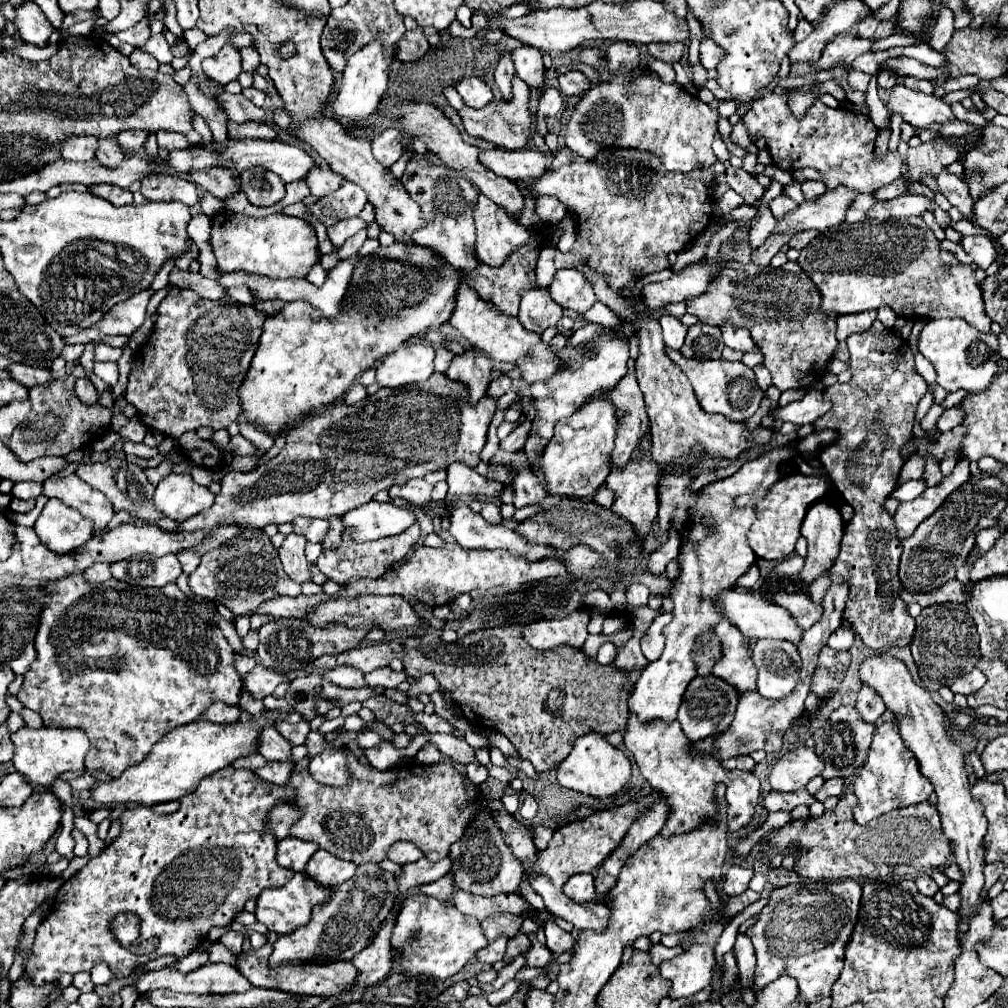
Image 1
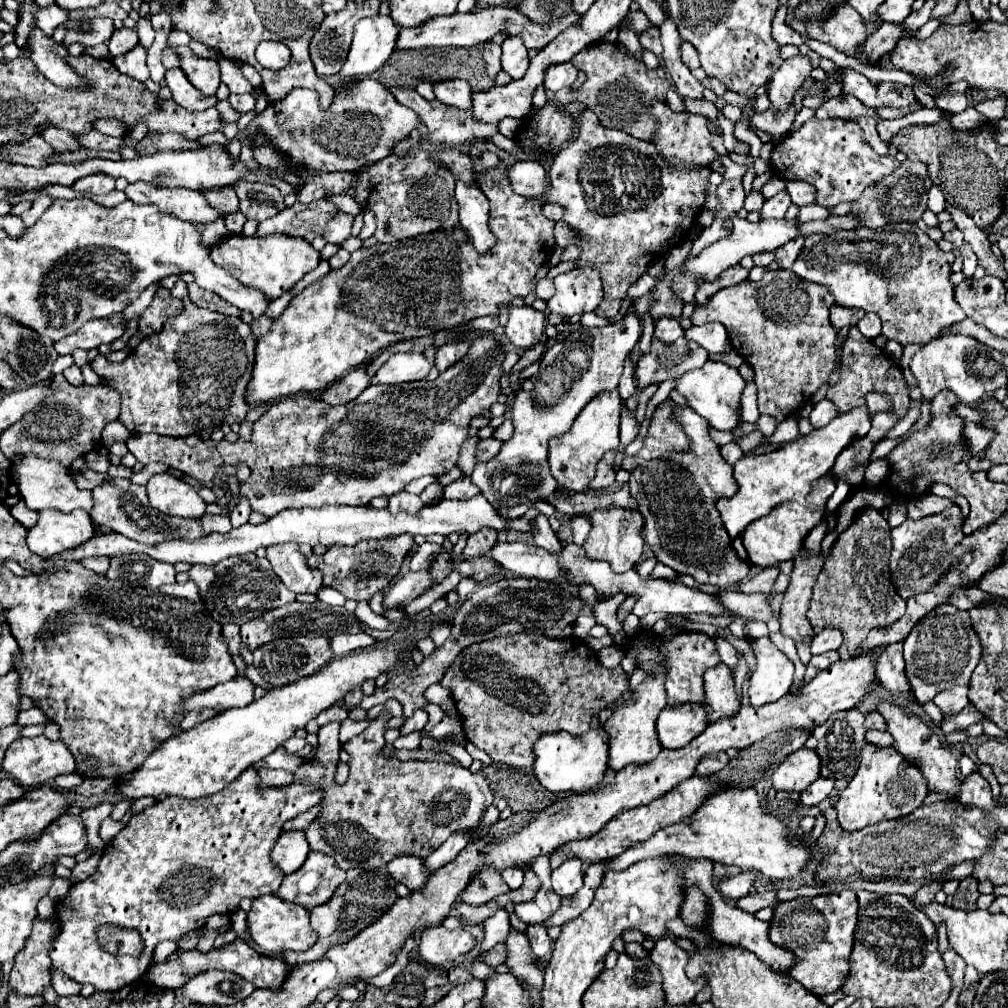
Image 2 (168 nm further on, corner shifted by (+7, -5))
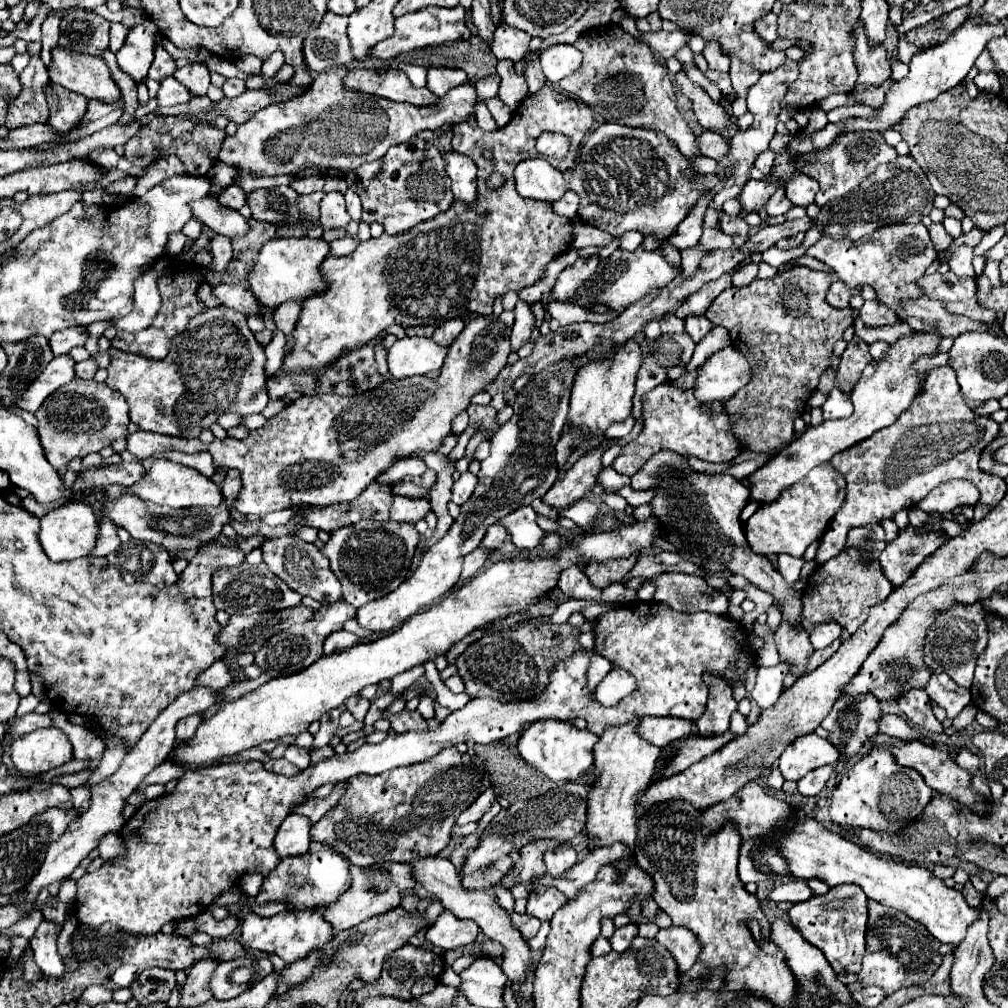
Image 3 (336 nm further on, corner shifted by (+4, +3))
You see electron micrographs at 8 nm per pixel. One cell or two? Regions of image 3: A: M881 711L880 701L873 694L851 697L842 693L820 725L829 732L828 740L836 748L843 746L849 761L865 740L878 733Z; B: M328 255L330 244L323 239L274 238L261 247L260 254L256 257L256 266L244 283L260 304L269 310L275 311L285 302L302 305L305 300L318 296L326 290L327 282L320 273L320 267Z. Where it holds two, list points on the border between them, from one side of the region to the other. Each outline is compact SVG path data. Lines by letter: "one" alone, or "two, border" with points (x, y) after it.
A: one
B: one

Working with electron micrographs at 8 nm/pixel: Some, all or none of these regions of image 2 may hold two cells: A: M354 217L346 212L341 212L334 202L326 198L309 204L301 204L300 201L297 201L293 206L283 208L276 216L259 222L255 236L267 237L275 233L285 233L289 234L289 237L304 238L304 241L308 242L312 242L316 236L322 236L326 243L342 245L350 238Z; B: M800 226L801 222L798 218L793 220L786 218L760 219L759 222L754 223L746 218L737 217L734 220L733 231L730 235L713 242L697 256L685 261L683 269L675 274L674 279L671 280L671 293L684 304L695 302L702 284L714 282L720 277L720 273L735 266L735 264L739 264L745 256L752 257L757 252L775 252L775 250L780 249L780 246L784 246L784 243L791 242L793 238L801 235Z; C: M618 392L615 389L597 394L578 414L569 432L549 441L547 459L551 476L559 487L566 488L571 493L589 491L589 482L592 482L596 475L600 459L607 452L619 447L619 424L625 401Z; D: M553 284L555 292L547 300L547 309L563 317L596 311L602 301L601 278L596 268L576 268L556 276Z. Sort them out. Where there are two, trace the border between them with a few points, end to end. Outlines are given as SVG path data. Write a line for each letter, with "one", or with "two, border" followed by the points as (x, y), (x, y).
A: two, border (340, 212), (324, 226), (322, 235)
B: one
C: one
D: one

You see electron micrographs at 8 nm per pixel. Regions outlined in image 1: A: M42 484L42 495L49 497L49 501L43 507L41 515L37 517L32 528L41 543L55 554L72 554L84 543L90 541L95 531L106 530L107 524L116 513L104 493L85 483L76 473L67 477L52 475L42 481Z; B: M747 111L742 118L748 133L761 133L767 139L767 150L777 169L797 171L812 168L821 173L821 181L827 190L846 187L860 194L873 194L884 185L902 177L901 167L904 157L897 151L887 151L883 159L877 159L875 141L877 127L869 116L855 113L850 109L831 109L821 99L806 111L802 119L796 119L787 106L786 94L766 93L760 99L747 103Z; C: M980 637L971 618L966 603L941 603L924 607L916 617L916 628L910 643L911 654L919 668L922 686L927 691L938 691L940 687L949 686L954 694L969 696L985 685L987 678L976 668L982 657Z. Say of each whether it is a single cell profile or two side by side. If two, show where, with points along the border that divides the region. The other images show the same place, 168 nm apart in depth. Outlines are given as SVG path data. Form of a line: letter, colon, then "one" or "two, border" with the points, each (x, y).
A: two, border (49, 499), (52, 497), (58, 498), (65, 504), (78, 510), (93, 523), (95, 530)
B: one
C: two, border (975, 668), (958, 676), (949, 686)

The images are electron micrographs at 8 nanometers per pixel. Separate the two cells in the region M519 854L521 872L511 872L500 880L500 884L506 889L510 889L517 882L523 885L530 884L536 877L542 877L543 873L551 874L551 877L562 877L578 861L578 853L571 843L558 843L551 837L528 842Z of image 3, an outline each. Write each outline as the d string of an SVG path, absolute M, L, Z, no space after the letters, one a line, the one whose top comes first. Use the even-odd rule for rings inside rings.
M551 837L528 842L528 845L523 846L521 851L519 851L521 855L521 860L519 860L519 862L521 862L521 872L519 872L519 874L513 874L513 872L506 874L506 876L500 880L500 884L504 886L504 888L510 889L517 884L517 882L526 885L534 881L536 877L542 877L543 873L546 873L544 855L547 853L547 850L557 845L558 841Z
M558 843L556 847L547 850L547 853L544 855L546 873L551 874L551 877L562 877L578 861L577 854L571 843Z

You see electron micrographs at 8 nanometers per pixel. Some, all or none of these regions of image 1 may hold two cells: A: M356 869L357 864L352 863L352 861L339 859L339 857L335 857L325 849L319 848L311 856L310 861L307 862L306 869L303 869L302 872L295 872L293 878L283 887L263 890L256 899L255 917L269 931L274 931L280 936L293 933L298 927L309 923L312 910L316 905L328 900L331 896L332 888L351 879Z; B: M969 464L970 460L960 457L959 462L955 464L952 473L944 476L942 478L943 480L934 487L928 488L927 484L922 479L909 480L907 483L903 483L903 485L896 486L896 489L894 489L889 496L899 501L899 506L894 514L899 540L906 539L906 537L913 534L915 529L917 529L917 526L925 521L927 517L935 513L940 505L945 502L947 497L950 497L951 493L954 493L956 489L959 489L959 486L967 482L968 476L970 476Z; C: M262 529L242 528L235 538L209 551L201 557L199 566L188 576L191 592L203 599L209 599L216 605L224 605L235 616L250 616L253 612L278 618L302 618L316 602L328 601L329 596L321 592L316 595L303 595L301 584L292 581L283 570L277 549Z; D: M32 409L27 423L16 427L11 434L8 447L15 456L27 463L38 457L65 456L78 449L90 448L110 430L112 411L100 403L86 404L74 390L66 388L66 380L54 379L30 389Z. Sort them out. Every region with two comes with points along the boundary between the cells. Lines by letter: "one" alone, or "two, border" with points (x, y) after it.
A: two, border (301, 872), (321, 886), (331, 888)
B: two, border (928, 488), (925, 488), (915, 498), (899, 503)
C: two, border (302, 594), (296, 596), (273, 596), (265, 600), (256, 611)
D: one

